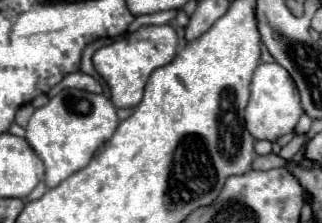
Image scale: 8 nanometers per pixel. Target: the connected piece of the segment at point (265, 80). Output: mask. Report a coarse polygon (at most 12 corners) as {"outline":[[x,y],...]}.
{"outline":[[279,63],[253,73],[245,123],[255,139],[293,133],[303,109]]}

